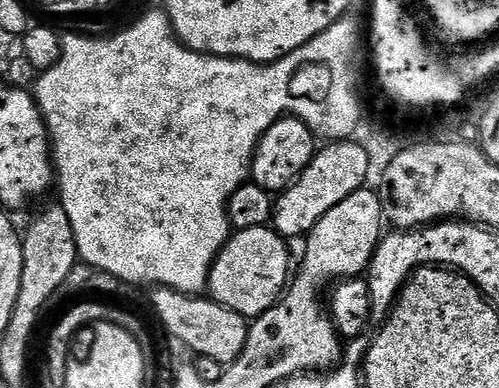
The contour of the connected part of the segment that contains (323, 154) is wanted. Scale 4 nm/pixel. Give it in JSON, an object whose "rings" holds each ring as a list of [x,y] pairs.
{"rings":[[[332,141],[321,146],[310,165],[306,165],[304,172],[298,177],[298,181],[279,192],[272,208],[271,226],[285,241],[293,241],[299,235],[307,236],[314,229],[315,223],[325,217],[330,209],[368,183],[368,168],[366,151],[361,145],[351,141]]]}

